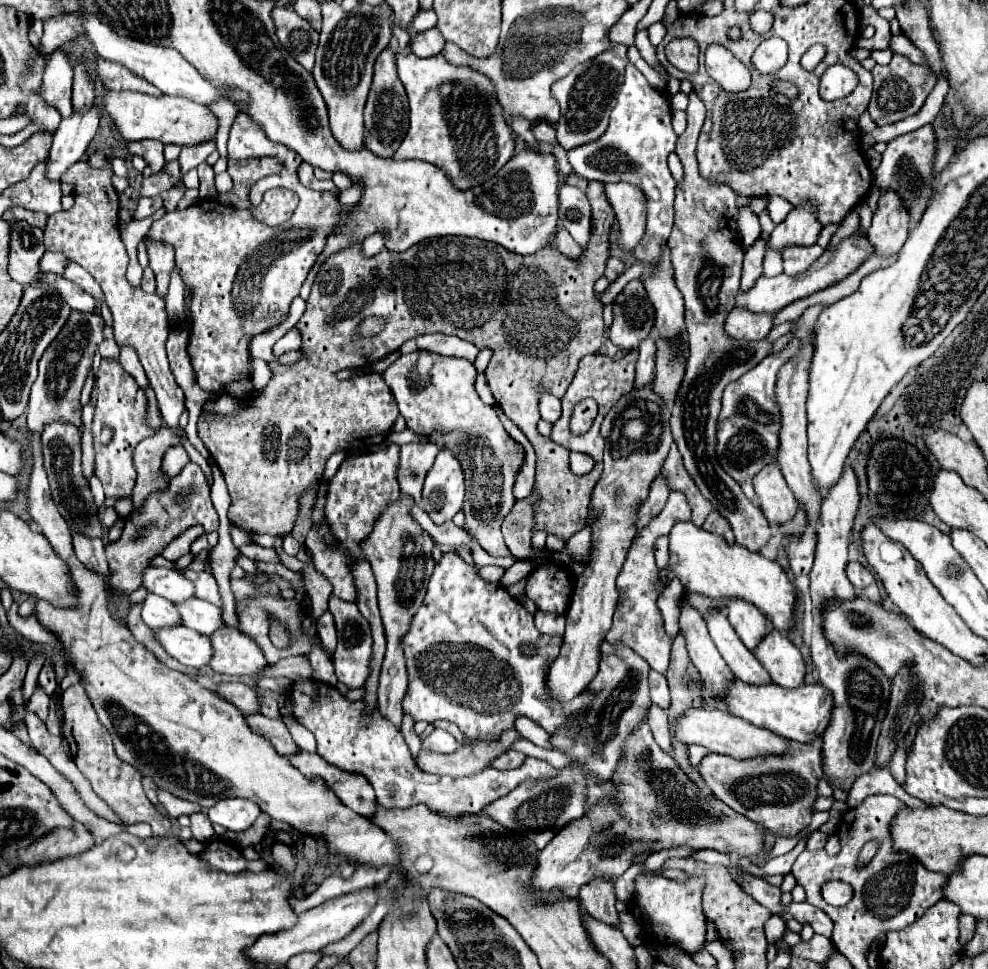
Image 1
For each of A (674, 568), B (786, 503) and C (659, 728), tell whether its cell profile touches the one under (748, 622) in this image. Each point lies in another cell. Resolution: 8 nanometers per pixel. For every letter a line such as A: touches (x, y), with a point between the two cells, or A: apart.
A: touches (748, 601)
B: apart
C: apart

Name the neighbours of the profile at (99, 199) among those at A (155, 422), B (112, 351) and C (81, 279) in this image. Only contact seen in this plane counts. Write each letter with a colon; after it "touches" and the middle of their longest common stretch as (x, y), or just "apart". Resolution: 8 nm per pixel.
A: touches (156, 399)
B: touches (114, 337)
C: touches (91, 275)

